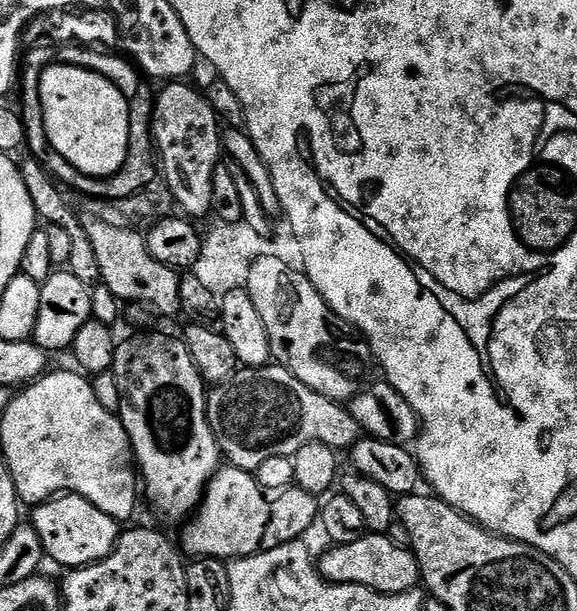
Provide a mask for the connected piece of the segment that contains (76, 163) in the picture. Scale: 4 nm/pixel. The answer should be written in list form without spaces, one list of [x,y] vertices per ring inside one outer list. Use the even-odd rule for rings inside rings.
[[[55,62],[40,76],[40,105],[51,150],[86,176],[110,177],[126,162],[130,138],[130,101],[102,74]]]

